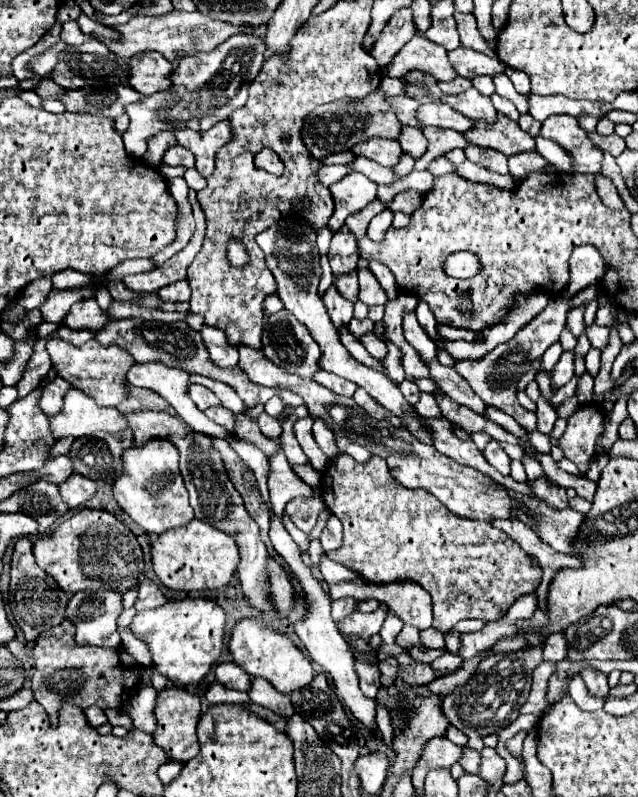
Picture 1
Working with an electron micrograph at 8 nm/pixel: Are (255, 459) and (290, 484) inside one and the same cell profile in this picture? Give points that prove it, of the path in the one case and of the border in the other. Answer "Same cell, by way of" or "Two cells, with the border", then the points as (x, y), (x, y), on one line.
Two cells, with the border (268, 459), (269, 475), (267, 484), (270, 496), (269, 504)

